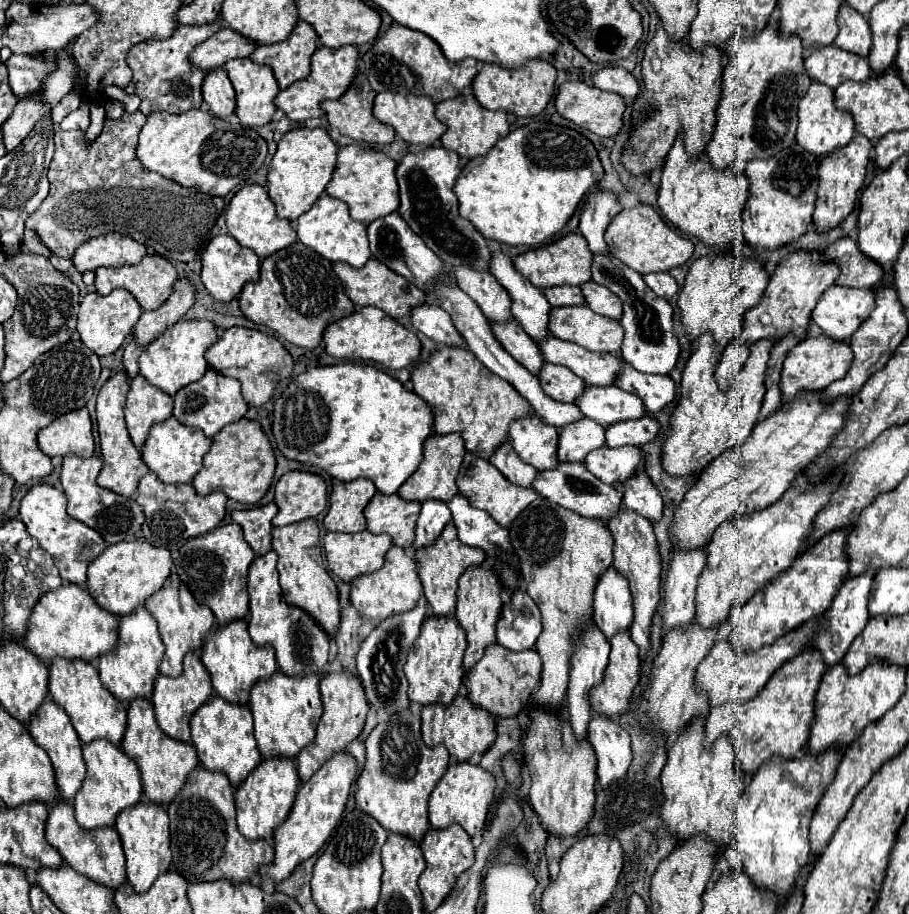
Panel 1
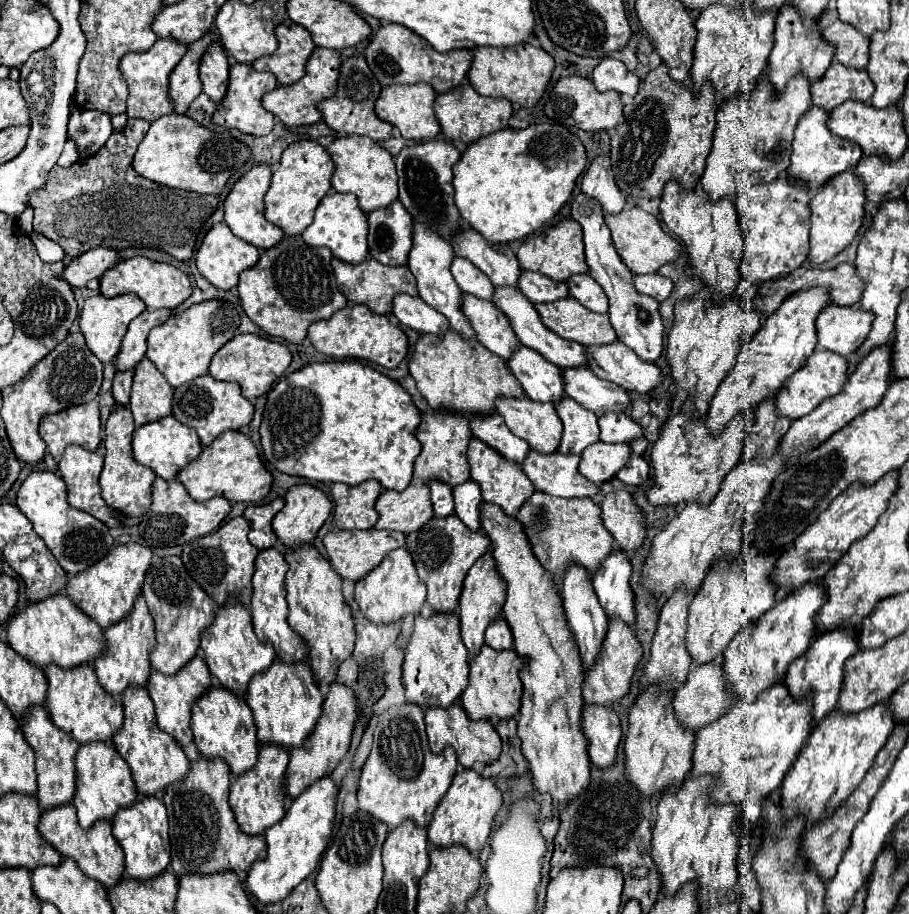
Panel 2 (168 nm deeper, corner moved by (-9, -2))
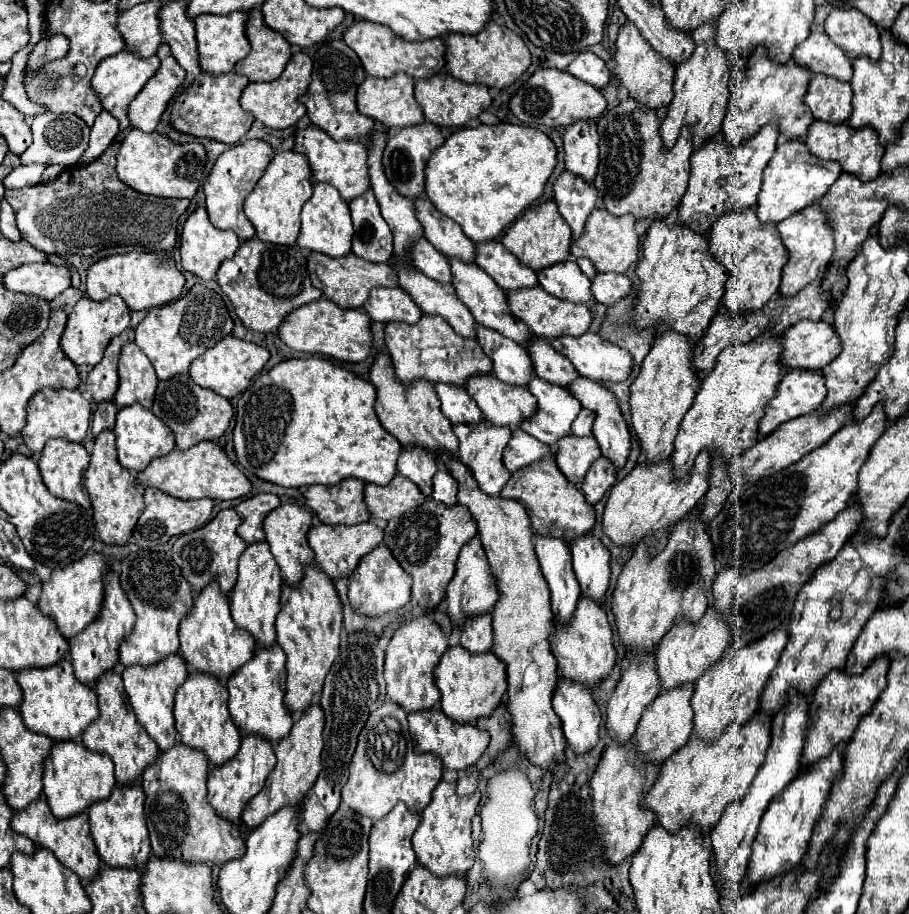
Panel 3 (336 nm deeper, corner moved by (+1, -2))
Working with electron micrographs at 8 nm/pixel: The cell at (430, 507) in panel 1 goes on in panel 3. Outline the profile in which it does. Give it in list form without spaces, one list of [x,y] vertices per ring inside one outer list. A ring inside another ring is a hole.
[[[401,449],[397,471],[409,477],[427,497],[431,497],[431,479],[437,473],[437,461],[427,449]]]

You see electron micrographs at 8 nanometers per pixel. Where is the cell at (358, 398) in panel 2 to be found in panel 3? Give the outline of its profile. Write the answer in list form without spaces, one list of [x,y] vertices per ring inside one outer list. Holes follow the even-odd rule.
[[[309,357],[309,359],[281,361],[271,371],[257,375],[255,381],[249,385],[249,389],[245,389],[241,393],[241,399],[237,401],[235,427],[233,427],[233,451],[237,455],[237,461],[249,473],[253,473],[255,477],[259,477],[263,481],[269,481],[269,483],[275,483],[275,485],[281,485],[281,487],[307,487],[307,485],[315,485],[315,483],[335,485],[345,477],[357,477],[357,479],[361,479],[365,483],[375,483],[375,485],[387,485],[393,479],[393,475],[397,473],[397,457],[399,457],[399,451],[401,451],[401,443],[381,427],[381,423],[379,423],[377,415],[375,415],[375,409],[373,409],[375,407],[375,395],[377,395],[375,387],[369,381],[357,377],[355,373],[351,373],[351,371],[347,371],[343,367],[335,367],[327,359]]]

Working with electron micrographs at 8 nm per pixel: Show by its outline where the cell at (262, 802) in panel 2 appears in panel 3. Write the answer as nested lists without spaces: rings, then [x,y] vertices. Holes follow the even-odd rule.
[[[243,735],[237,755],[231,761],[227,761],[219,767],[213,767],[209,771],[209,777],[207,777],[209,797],[207,799],[209,799],[211,807],[223,819],[227,819],[231,823],[241,823],[241,813],[243,813],[245,805],[249,803],[251,797],[255,797],[263,789],[265,779],[273,771],[273,767],[275,767],[275,753],[273,753],[271,743],[257,735]]]

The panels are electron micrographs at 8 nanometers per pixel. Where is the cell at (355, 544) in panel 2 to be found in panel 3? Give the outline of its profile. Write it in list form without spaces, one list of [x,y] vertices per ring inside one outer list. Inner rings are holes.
[[[373,521],[357,523],[357,525],[323,525],[321,523],[309,529],[307,541],[315,553],[315,563],[331,579],[339,579],[339,577],[349,577],[355,571],[357,563],[363,559],[363,555],[367,555],[371,549],[383,543],[383,529],[375,525]]]

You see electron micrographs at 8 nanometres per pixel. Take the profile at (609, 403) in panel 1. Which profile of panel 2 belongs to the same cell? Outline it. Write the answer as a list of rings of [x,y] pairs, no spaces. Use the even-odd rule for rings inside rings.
[[[563,369],[563,377],[567,395],[585,409],[591,409],[597,417],[631,409],[631,395],[623,387],[595,377],[591,369]]]

